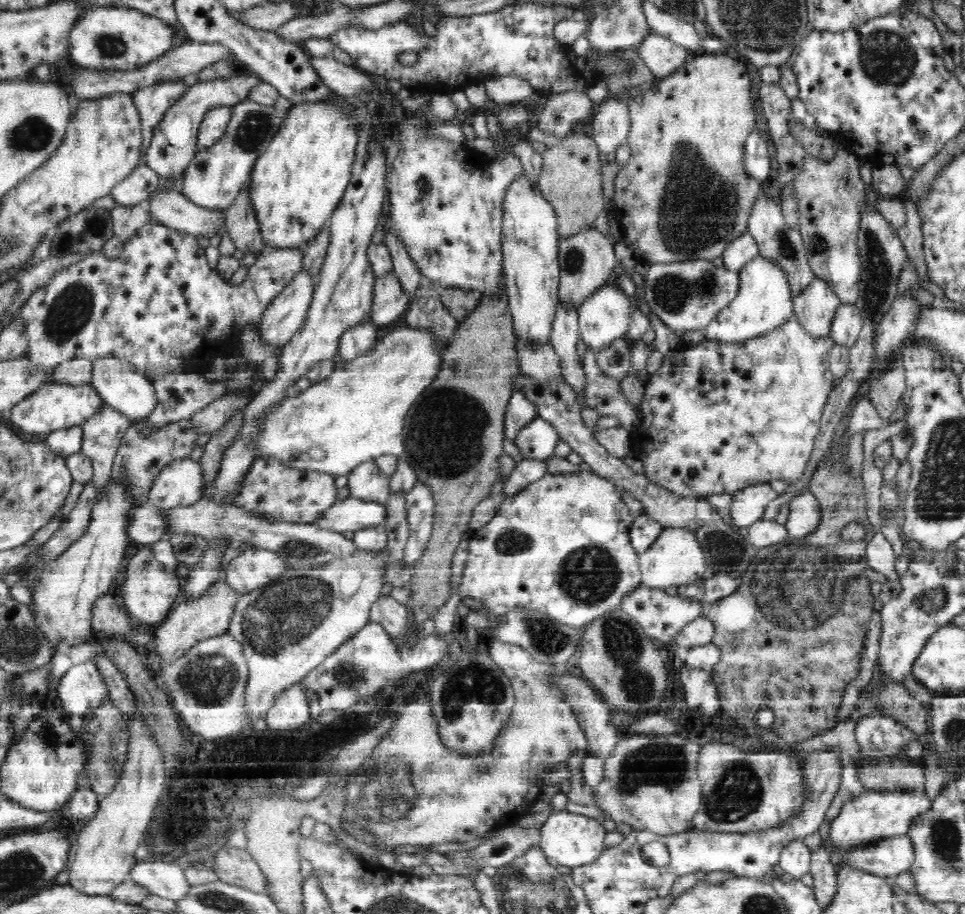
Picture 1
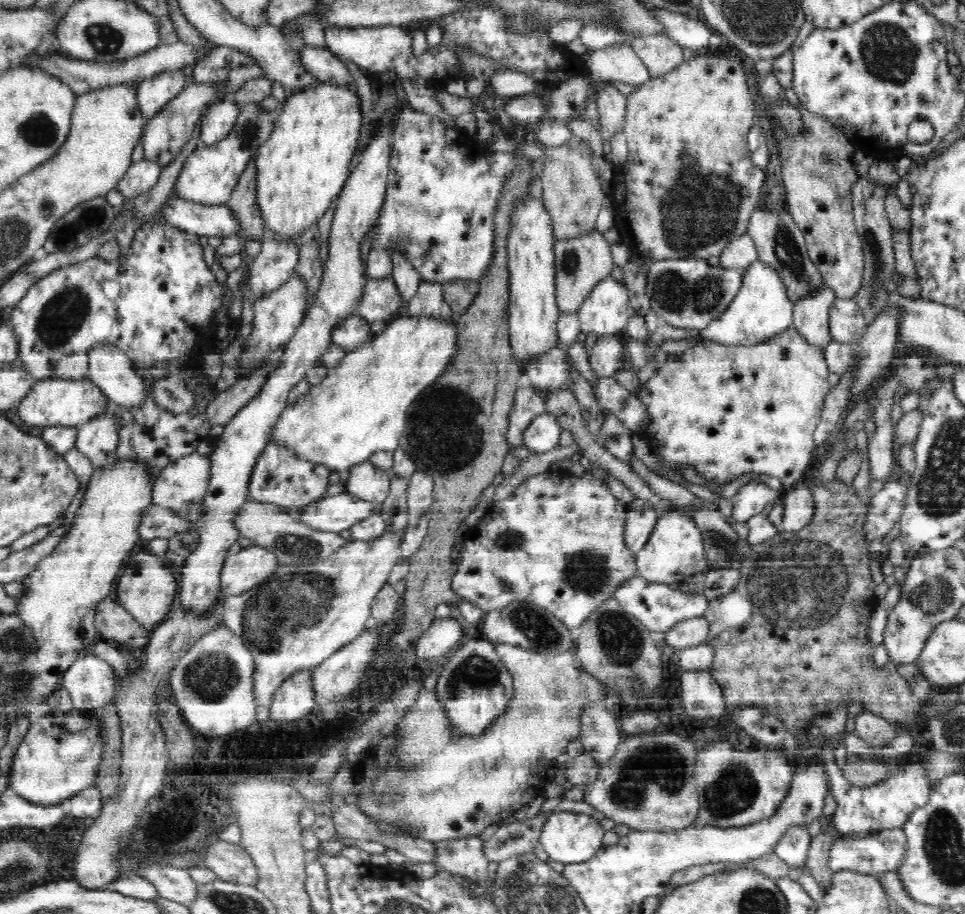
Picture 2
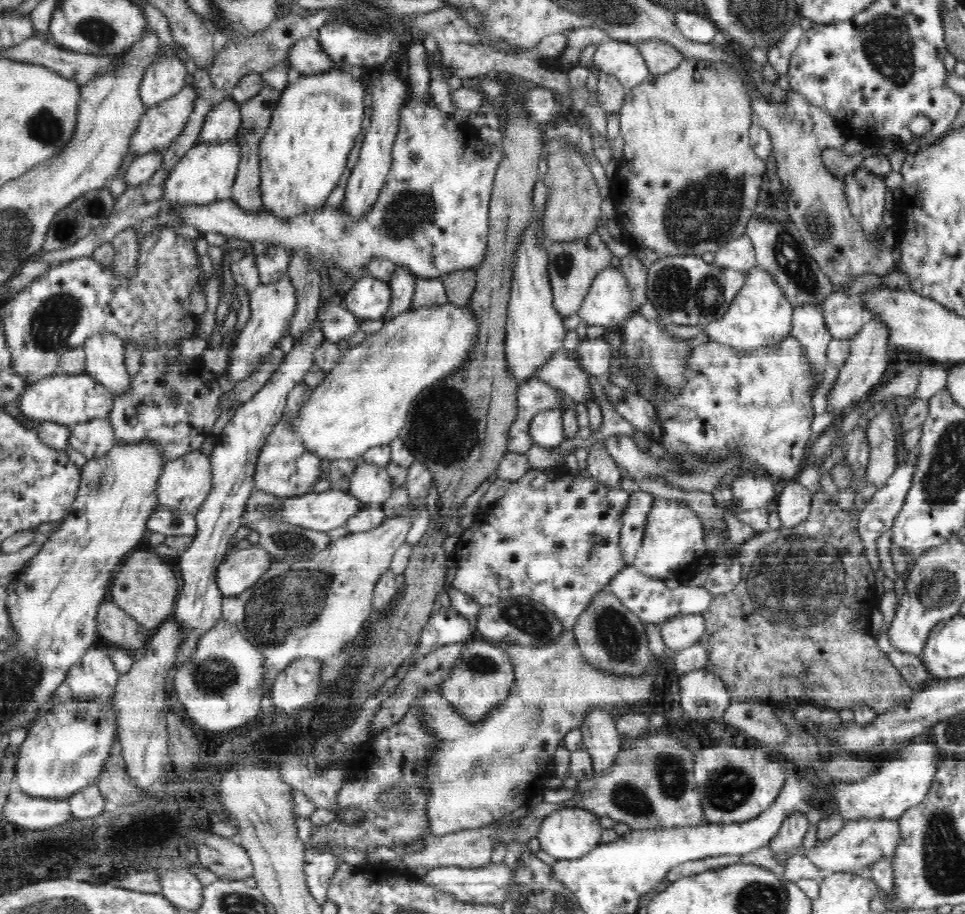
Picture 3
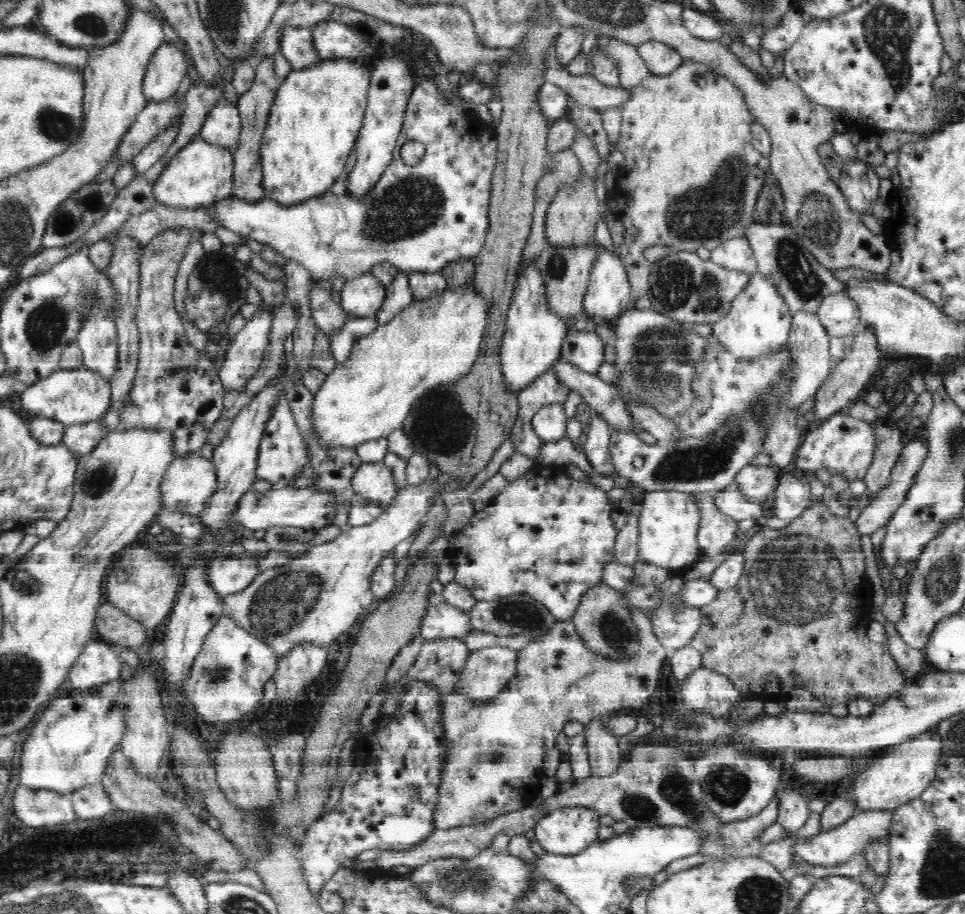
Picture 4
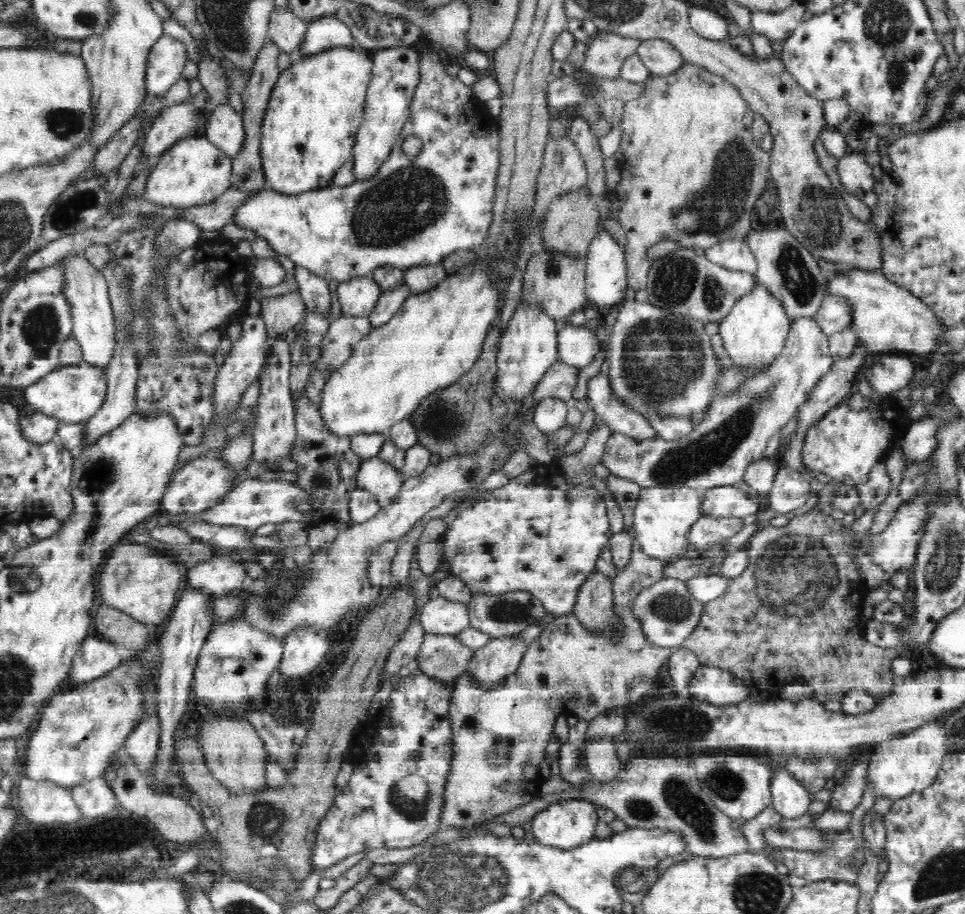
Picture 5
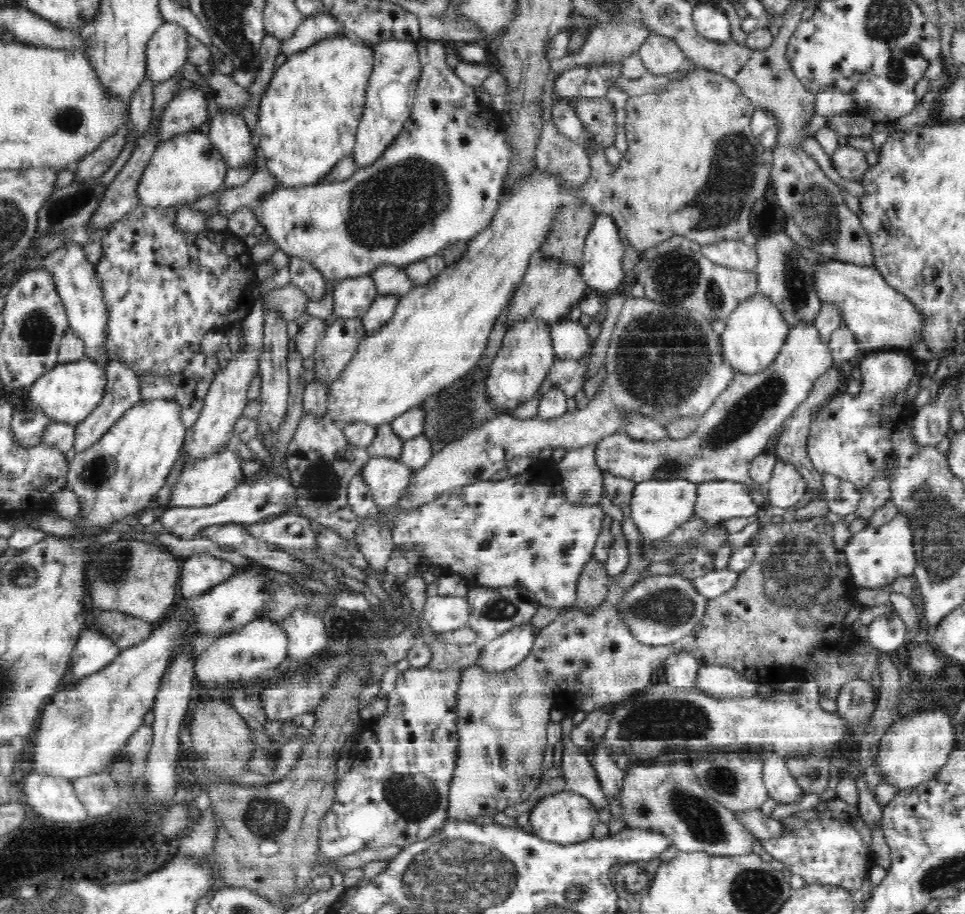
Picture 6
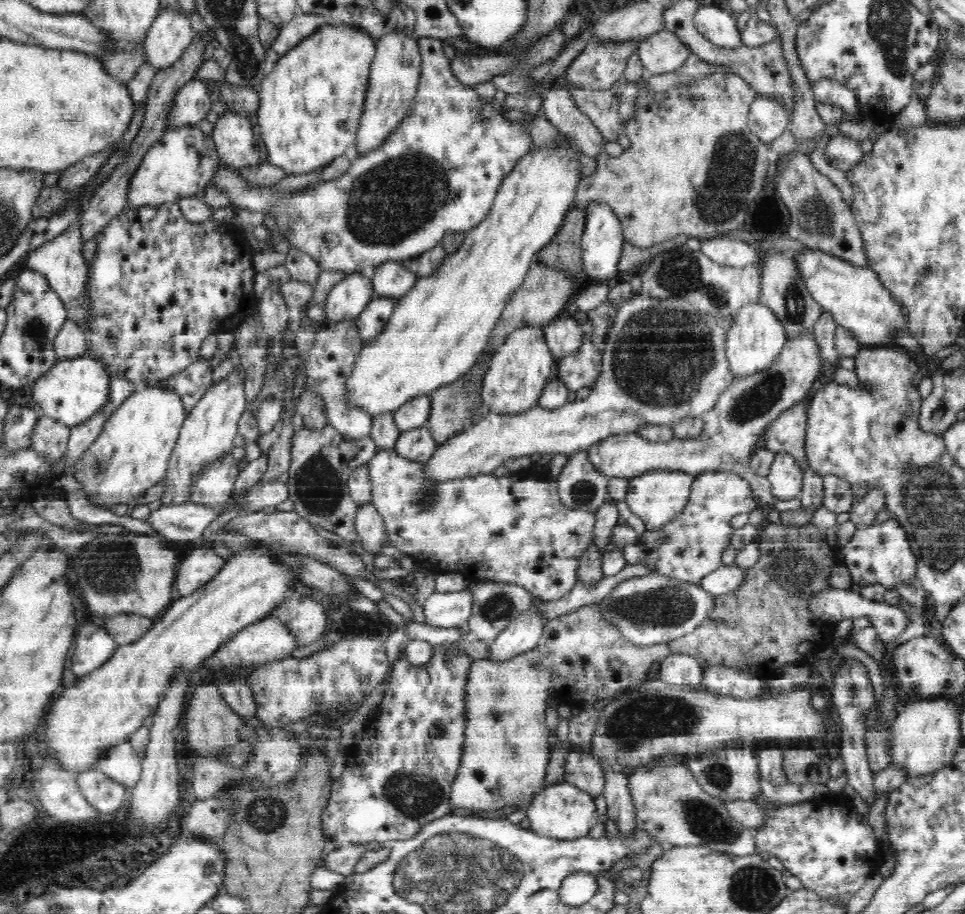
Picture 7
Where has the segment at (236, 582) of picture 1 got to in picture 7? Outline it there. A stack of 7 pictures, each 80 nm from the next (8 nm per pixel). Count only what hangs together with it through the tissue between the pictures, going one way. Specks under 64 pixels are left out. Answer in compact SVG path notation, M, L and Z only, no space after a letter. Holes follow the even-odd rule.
M194 548L190 554L181 556L180 569L176 572L175 586L181 597L192 595L212 582L224 566L225 560L210 548Z

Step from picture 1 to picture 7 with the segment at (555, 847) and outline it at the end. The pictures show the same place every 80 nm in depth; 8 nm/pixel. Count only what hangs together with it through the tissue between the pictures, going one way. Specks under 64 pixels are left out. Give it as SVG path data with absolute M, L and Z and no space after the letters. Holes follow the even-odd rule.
M568 781L554 783L535 791L533 799L526 806L526 818L530 822L530 828L540 836L564 840L579 839L600 822L594 800L584 789L580 790Z

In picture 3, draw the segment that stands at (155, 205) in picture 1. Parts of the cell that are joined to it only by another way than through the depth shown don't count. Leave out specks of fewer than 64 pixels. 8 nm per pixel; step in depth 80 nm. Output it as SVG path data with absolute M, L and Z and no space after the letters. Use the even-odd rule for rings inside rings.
M432 96L428 102L421 101L411 97L401 109L390 172L376 197L374 207L359 219L348 218L344 211L340 211L341 207L332 209L327 203L318 211L308 211L306 215L300 215L296 219L278 219L264 209L257 213L248 213L242 211L232 199L208 205L176 204L171 207L172 211L176 211L181 224L189 224L204 235L207 232L216 232L250 243L257 240L268 245L279 244L284 249L292 250L294 254L304 251L308 253L311 264L318 269L332 262L336 268L360 276L360 272L374 258L382 257L425 279L441 279L455 270L476 270L488 252L489 202L495 172L503 152L499 145L486 144L477 130L467 122L458 122L454 120L454 116L438 110Z

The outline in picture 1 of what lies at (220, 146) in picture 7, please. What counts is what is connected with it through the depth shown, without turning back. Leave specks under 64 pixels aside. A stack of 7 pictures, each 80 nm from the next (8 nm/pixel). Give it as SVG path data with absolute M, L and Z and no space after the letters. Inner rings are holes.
M218 106L206 112L201 120L197 144L200 148L211 147L229 132L233 108Z

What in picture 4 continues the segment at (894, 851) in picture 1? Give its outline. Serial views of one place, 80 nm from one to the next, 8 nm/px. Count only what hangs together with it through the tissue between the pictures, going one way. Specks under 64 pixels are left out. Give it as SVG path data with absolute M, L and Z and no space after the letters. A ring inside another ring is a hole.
M880 809L870 812L856 812L846 822L838 825L831 831L820 831L815 836L805 840L797 839L792 848L797 856L801 856L806 862L820 866L838 866L844 864L850 856L867 851L867 846L878 839L888 841L889 828L893 812Z

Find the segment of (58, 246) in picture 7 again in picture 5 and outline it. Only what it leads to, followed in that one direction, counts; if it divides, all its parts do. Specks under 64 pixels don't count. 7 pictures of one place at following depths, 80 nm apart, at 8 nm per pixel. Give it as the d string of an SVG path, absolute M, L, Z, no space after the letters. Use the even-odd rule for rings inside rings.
M82 254L64 256L57 264L62 264L62 267L66 268L65 299L71 307L72 335L81 346L83 362L93 367L100 367L103 370L111 362L117 346L117 328L114 311L111 307L110 293L108 292L108 281L101 271L92 266Z

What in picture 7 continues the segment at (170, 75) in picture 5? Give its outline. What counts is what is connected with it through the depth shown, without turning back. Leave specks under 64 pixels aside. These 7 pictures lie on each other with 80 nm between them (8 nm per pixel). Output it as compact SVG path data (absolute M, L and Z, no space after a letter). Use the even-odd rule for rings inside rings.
M160 8L160 14L149 29L144 50L156 73L172 67L195 38L190 20L178 10Z

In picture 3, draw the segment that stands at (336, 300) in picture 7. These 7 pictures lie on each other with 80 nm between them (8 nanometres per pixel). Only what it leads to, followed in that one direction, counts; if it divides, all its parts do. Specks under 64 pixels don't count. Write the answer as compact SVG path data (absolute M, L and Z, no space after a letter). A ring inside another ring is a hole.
M370 274L351 283L343 306L358 319L382 319L392 300L390 285Z

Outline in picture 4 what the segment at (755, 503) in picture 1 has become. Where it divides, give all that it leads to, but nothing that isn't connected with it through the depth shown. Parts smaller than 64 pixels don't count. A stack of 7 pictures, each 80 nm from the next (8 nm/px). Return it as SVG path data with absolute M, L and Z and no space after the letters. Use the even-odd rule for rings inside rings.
M746 466L738 472L735 482L738 492L752 503L764 502L779 484L779 472L768 466Z

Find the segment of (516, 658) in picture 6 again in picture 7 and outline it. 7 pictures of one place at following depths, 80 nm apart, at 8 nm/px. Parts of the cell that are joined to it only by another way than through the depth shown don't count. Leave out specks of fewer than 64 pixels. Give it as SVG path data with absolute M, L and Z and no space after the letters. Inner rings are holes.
M534 605L516 615L503 631L491 642L486 659L505 661L517 654L536 648L544 626L546 617Z

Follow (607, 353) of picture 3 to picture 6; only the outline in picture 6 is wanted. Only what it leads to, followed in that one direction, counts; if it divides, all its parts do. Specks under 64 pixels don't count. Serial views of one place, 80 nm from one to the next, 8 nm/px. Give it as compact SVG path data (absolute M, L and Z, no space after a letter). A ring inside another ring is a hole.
M556 321L550 329L556 359L580 360L592 350L594 340L579 321Z

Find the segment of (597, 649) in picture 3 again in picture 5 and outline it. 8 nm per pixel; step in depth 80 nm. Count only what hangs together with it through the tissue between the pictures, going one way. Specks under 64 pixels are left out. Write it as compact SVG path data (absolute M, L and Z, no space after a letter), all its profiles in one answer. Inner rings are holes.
M596 568L594 574L579 589L579 596L573 613L582 626L588 627L592 634L604 635L612 643L626 630L626 623L614 611L614 593L612 582L602 571Z

